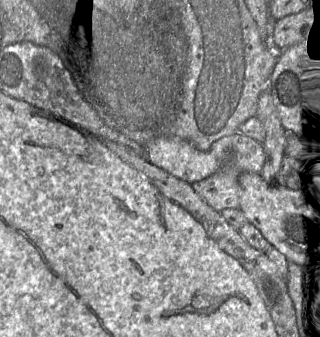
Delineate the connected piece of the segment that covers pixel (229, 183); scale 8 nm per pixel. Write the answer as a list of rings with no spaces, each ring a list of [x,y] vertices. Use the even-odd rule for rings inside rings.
[[[236,132],[215,141],[209,152],[216,157],[219,164],[218,170],[201,181],[191,183],[192,188],[216,211],[239,208],[241,196],[239,176],[244,172],[261,174],[266,161],[263,145],[240,132]]]

